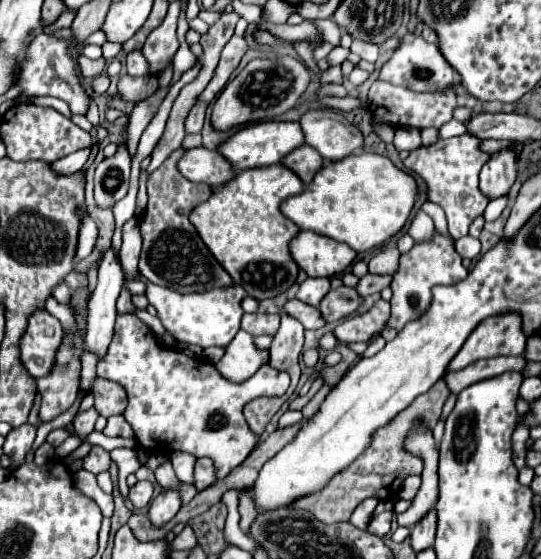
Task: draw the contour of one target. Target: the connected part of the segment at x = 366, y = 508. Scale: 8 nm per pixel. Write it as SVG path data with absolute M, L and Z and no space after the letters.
M365 499L355 511L353 511L353 515L351 515L351 523L355 525L355 527L361 527L361 523L367 523L369 521L369 517L373 515L373 511L375 511L375 507L377 507L377 499Z

